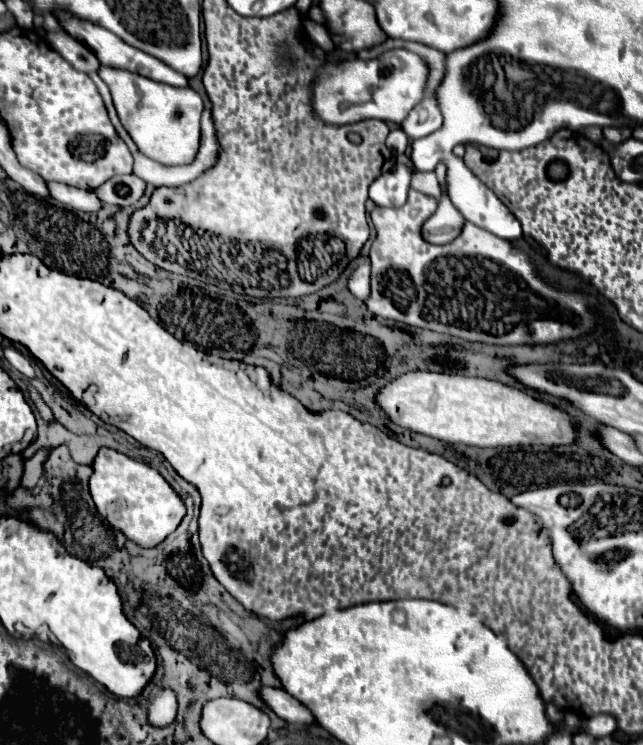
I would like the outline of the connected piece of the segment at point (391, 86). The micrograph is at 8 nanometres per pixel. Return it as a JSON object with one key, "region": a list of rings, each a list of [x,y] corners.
{"region":[[[388,50],[372,60],[340,60],[326,64],[316,74],[314,110],[328,124],[350,124],[366,118],[392,120],[402,124],[408,112],[424,98],[428,64],[422,56],[408,50]]]}

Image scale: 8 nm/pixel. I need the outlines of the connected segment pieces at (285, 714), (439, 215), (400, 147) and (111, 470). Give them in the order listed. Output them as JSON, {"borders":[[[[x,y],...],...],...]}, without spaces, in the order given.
{"borders":[[[[260,686],[260,698],[264,700],[270,710],[280,716],[282,720],[290,724],[310,724],[314,718],[308,708],[304,708],[296,698],[292,698],[286,690],[282,688],[272,688],[272,686]]],[[[442,194],[436,212],[422,226],[422,238],[430,244],[448,244],[460,234],[462,226],[464,216],[454,208],[450,198]]],[[[396,128],[396,130],[392,130],[392,132],[388,134],[386,144],[388,144],[388,148],[396,150],[398,154],[404,154],[406,148],[408,148],[408,136],[406,136],[406,132],[404,132],[402,128]]],[[[102,448],[96,456],[96,460],[92,462],[92,476],[90,476],[90,494],[92,494],[92,500],[98,508],[98,512],[114,526],[118,528],[120,532],[124,532],[124,536],[132,542],[136,542],[138,546],[144,546],[144,548],[154,548],[158,546],[168,534],[172,534],[176,530],[176,526],[180,524],[180,520],[184,518],[186,514],[186,508],[180,500],[180,496],[172,490],[172,486],[162,478],[162,474],[114,448]]]]}

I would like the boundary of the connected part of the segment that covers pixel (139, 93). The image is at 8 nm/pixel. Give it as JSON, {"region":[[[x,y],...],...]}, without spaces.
{"region":[[[104,64],[98,68],[98,76],[110,88],[118,118],[142,154],[170,166],[194,160],[200,146],[200,114],[204,108],[198,92],[160,84],[136,72],[108,68]]]}

